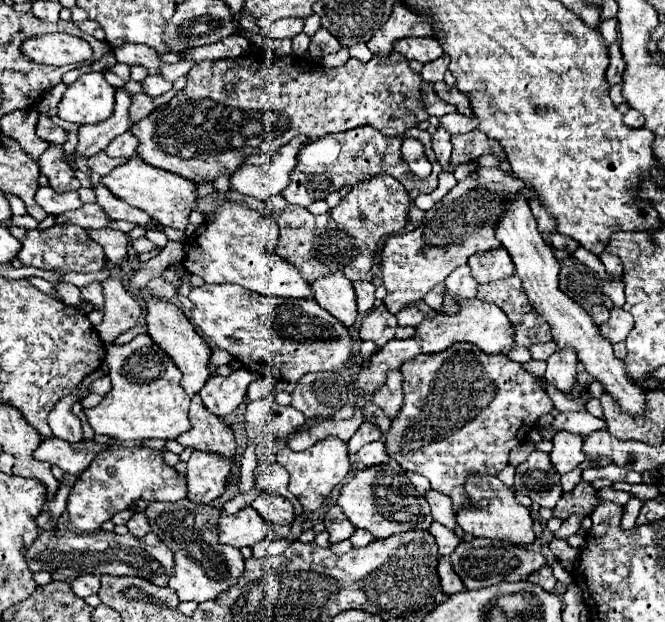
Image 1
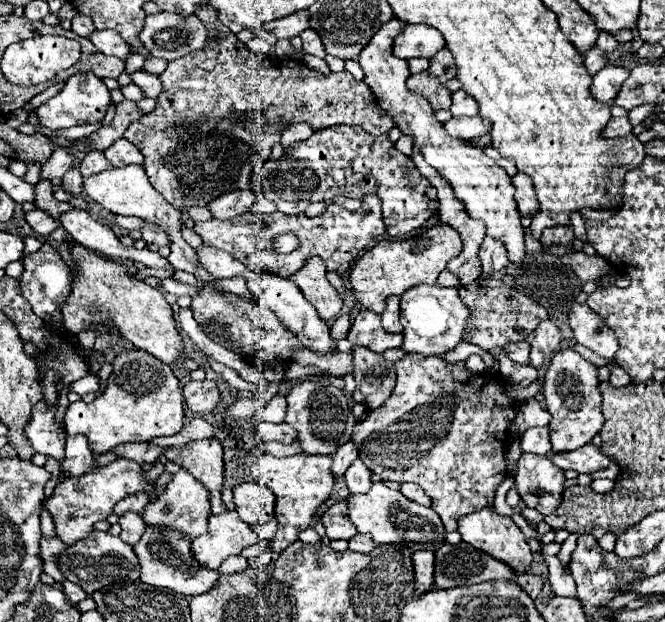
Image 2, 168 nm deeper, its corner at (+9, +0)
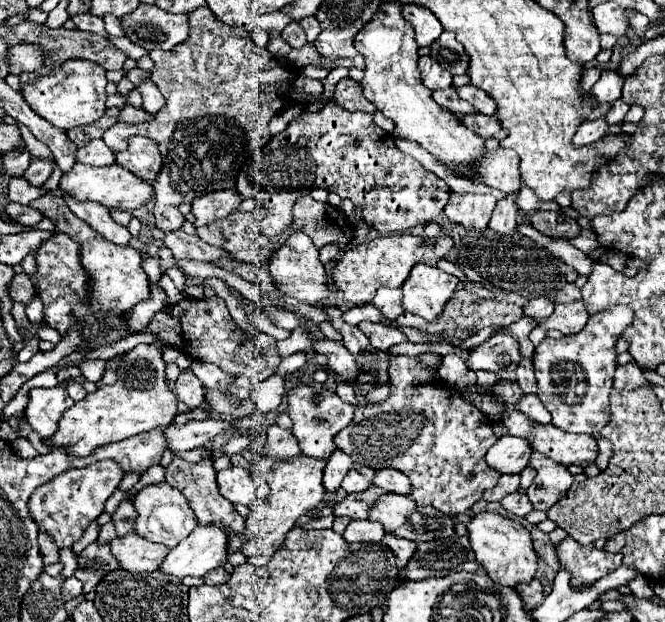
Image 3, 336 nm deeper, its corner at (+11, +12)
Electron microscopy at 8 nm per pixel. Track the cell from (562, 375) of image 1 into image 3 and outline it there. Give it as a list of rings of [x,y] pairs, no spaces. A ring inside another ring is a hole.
[[[531,298],[529,304],[525,306],[525,316],[541,322],[543,318],[549,318],[553,312],[553,304],[547,298]]]

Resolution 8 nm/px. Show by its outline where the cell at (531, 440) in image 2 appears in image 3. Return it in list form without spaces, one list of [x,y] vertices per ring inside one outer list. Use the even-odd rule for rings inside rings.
[[[501,436],[493,448],[489,448],[485,460],[491,468],[495,468],[501,474],[507,472],[521,472],[531,456],[531,444],[525,438],[517,436]]]

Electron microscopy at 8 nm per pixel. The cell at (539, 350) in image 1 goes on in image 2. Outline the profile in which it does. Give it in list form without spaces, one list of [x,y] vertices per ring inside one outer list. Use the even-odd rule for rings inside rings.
[[[515,342],[515,344],[507,344],[505,354],[515,362],[515,364],[529,364],[529,344],[523,342]]]

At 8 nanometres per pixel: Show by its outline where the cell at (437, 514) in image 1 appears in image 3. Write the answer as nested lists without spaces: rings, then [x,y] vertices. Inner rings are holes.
[[[393,468],[377,470],[377,476],[375,476],[373,484],[377,484],[379,488],[383,488],[387,492],[393,492],[393,494],[409,494],[411,492],[409,478],[403,472],[397,472]]]

